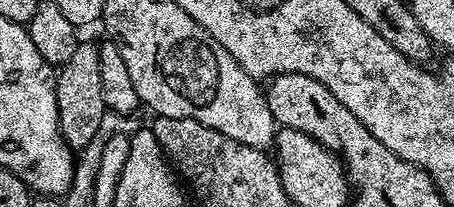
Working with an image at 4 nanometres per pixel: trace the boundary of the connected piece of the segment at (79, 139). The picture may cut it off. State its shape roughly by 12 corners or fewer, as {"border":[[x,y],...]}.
{"border":[[80,40],[55,73],[59,130],[72,151],[109,112],[98,44]]}

